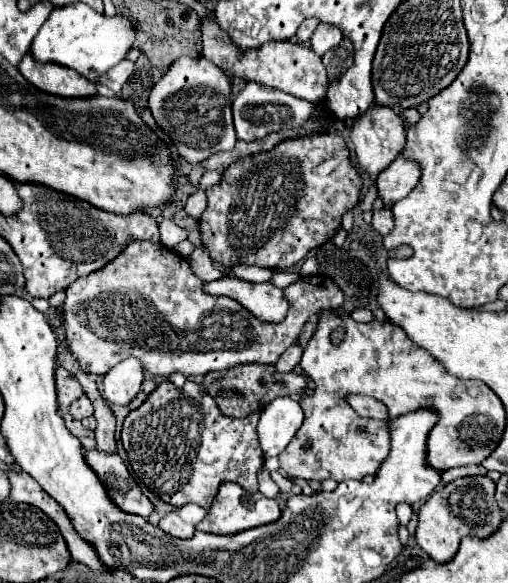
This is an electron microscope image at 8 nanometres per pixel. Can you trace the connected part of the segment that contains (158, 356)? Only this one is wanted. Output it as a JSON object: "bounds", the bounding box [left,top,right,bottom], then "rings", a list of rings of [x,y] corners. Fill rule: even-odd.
{"bounds":[63,241,343,377],"rings":[[[131,241],[127,249],[115,257],[115,261],[109,261],[103,269],[97,269],[87,277],[75,279],[67,287],[67,297],[63,303],[65,335],[73,355],[91,375],[105,375],[127,357],[139,359],[145,373],[161,377],[169,377],[175,371],[183,373],[185,377],[207,375],[209,371],[223,371],[245,363],[273,365],[287,347],[297,343],[297,337],[311,315],[319,313],[321,309],[337,309],[343,305],[341,289],[325,275],[301,277],[285,287],[283,293],[289,303],[287,317],[281,323],[259,321],[253,313],[247,313],[243,305],[235,303],[235,299],[205,293],[203,281],[173,249],[153,241]]]}

